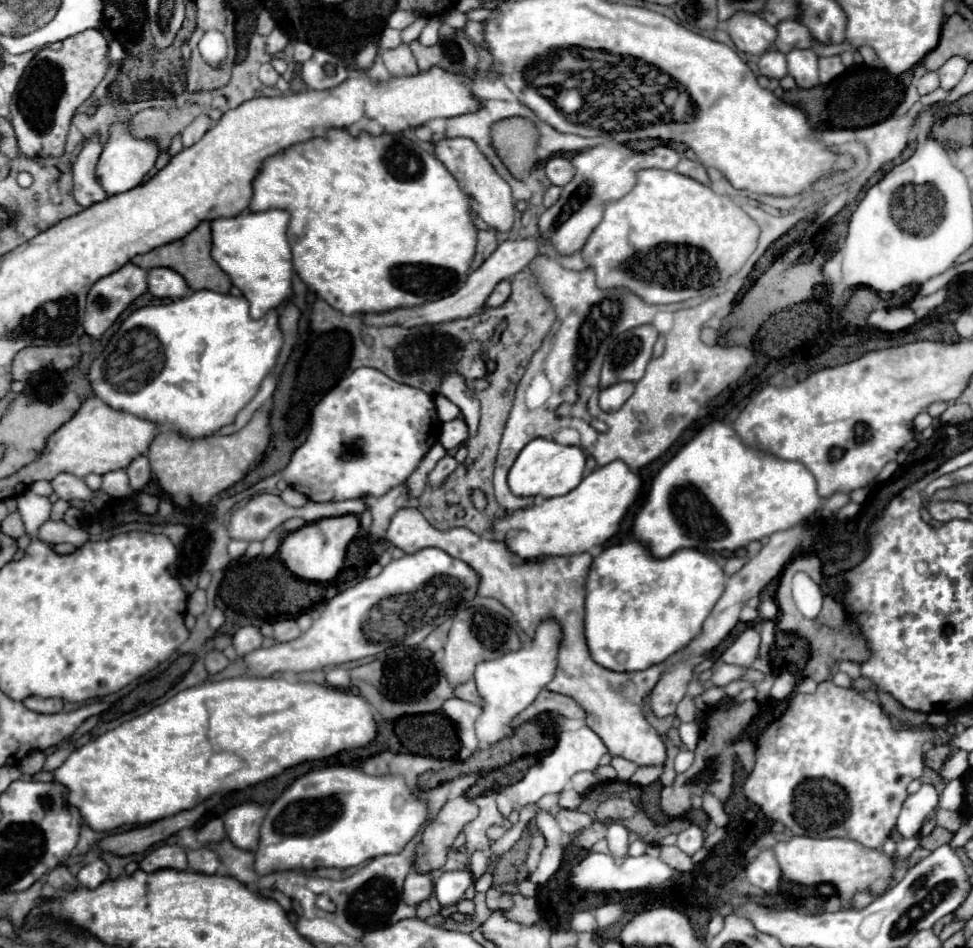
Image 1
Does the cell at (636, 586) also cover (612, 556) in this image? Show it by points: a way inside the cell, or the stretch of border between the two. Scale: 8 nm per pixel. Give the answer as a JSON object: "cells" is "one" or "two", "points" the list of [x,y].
{"cells":"one","points":[[620,559]]}

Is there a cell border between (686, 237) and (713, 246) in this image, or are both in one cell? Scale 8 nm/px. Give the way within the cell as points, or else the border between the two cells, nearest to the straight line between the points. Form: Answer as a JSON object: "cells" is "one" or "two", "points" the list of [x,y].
{"cells":"one","points":[[700,242]]}

